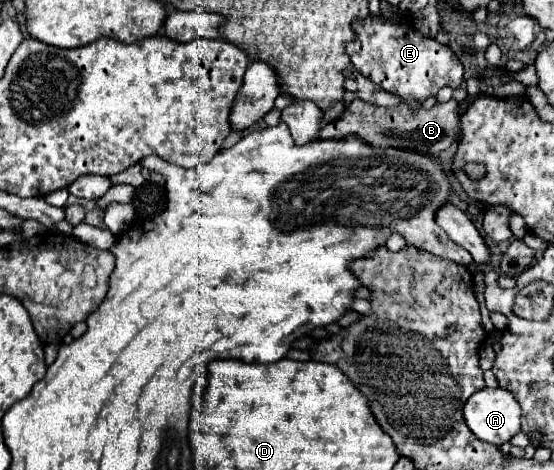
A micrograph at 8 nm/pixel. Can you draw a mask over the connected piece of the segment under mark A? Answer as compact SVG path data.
M503 387L473 393L463 407L463 417L477 439L493 445L503 445L521 431L521 405Z

